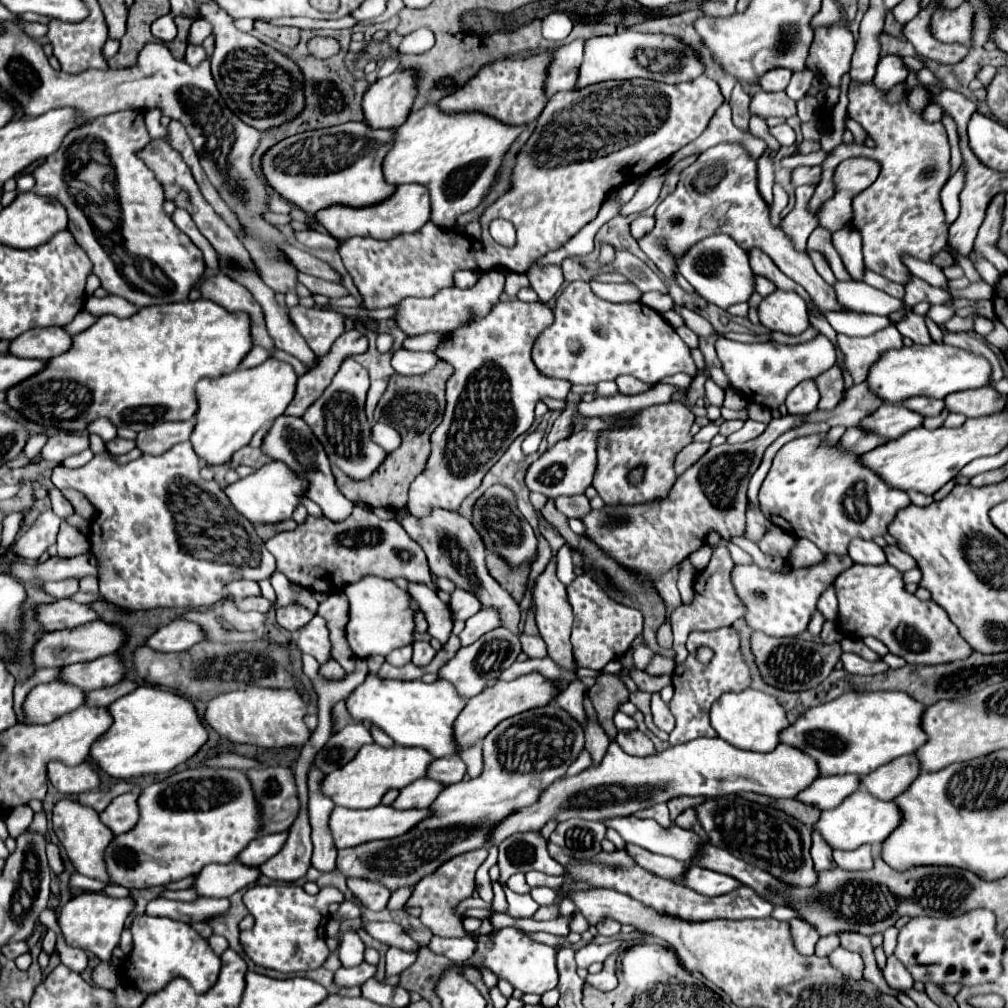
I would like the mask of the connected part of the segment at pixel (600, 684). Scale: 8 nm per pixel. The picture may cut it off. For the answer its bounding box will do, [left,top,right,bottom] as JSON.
[588,675,630,737]

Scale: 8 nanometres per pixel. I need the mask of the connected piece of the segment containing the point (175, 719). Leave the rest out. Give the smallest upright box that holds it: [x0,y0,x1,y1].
[90,685,208,779]

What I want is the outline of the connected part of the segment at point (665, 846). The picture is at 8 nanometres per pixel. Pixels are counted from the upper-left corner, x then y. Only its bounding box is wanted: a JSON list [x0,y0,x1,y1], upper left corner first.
[604,815,706,861]

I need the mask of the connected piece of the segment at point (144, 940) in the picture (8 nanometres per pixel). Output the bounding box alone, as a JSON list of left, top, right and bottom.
[122,915,222,995]

